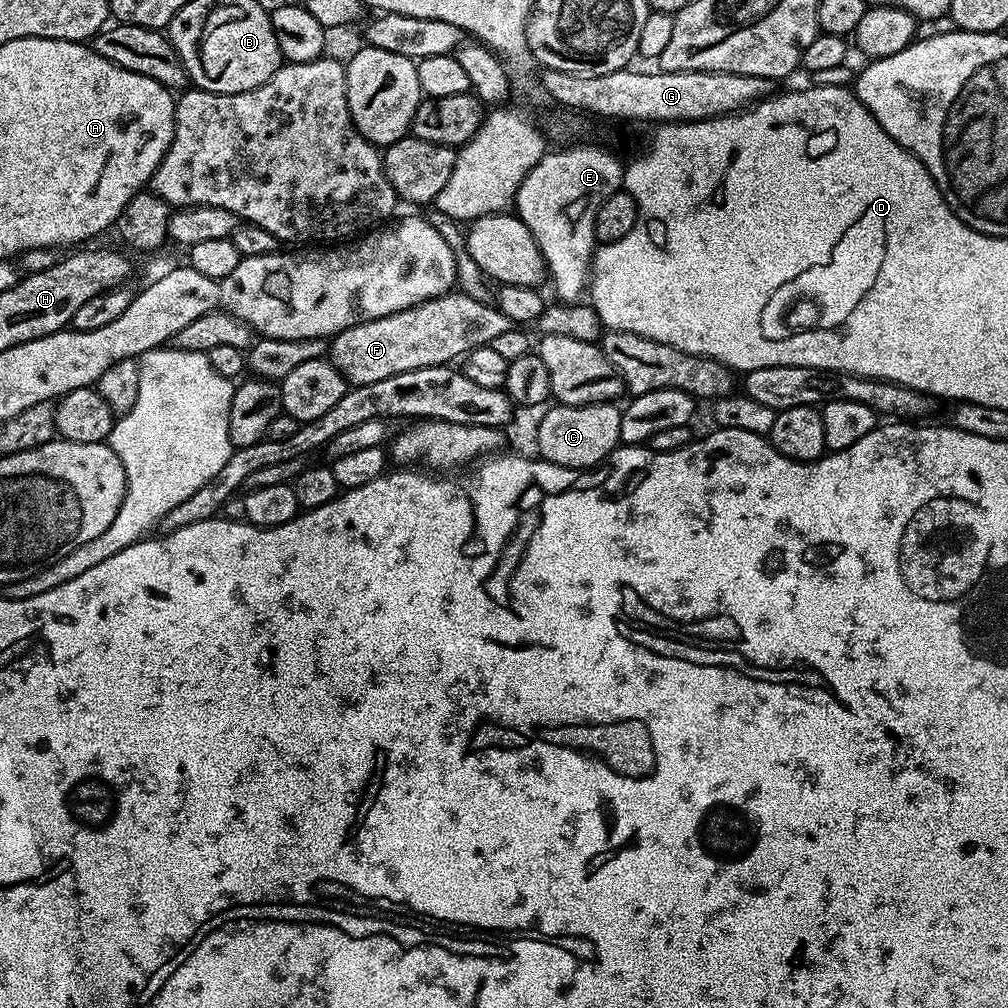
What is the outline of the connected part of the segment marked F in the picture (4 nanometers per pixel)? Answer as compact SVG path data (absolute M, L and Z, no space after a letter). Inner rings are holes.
M453 290L386 318L374 318L342 330L331 337L327 359L349 385L382 382L382 378L406 374L406 370L451 365L476 348L491 346L498 334L506 334L506 330L513 328L511 318L502 314L495 303L475 300L460 291Z

